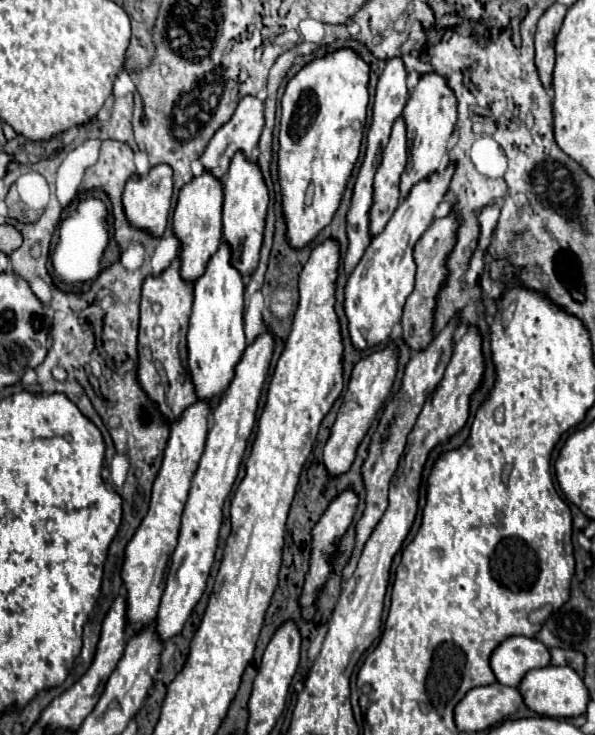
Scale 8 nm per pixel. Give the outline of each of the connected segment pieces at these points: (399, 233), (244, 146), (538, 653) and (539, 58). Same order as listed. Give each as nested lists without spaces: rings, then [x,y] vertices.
[[[455,162],[447,164],[443,172],[433,172],[421,182],[417,182],[411,188],[409,196],[399,204],[391,220],[387,222],[385,230],[371,240],[361,262],[351,272],[345,286],[345,314],[349,318],[349,332],[355,348],[365,350],[385,342],[391,334],[393,324],[401,320],[405,300],[413,292],[415,282],[415,270],[417,270],[413,258],[415,244],[431,226],[433,214],[441,204],[443,196],[447,194],[453,174],[455,174]]]
[[[245,96],[235,114],[231,116],[231,120],[227,124],[223,124],[215,136],[209,140],[203,156],[201,156],[201,162],[207,170],[213,170],[213,174],[217,174],[219,178],[223,178],[223,174],[227,172],[229,168],[229,162],[233,158],[233,154],[237,150],[243,150],[247,156],[251,156],[251,150],[255,148],[255,144],[259,142],[259,136],[261,136],[261,130],[263,130],[263,124],[265,124],[265,108],[263,108],[263,102],[257,98],[257,96]]]
[[[527,636],[507,638],[491,656],[491,668],[497,676],[497,682],[505,686],[519,686],[529,670],[543,668],[549,664],[549,648],[537,638]]]
[[[555,2],[551,8],[545,10],[537,24],[537,34],[535,34],[535,64],[541,76],[541,82],[545,88],[551,84],[551,74],[553,74],[553,64],[555,64],[555,38],[557,32],[563,24],[567,6]]]

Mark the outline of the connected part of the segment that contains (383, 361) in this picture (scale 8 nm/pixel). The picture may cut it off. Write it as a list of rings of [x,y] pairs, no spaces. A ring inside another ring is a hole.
[[[389,344],[383,350],[371,352],[369,356],[361,358],[355,364],[355,368],[351,372],[349,388],[347,388],[343,404],[341,404],[341,410],[339,410],[337,420],[333,424],[333,432],[331,432],[331,436],[325,444],[325,450],[323,450],[323,460],[325,460],[325,466],[331,474],[343,474],[351,468],[359,442],[367,434],[367,430],[369,430],[373,418],[377,416],[379,408],[383,406],[385,398],[391,394],[395,374],[397,374],[397,360],[399,360],[399,348],[395,344]]]

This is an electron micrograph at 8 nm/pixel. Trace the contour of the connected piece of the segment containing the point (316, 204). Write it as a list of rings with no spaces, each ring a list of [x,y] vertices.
[[[341,48],[307,62],[285,88],[281,98],[279,180],[287,220],[287,238],[293,248],[307,246],[331,222],[335,210],[339,208],[363,140],[363,126],[369,106],[369,72],[369,64],[357,52],[351,48]]]

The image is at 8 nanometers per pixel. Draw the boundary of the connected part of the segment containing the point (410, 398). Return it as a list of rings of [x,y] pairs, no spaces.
[[[459,314],[431,340],[431,344],[419,352],[415,352],[405,368],[405,376],[403,376],[403,386],[399,390],[399,394],[393,398],[393,402],[385,408],[381,420],[379,420],[379,426],[377,426],[377,432],[373,434],[373,440],[371,440],[371,446],[369,446],[369,456],[363,464],[363,482],[365,482],[365,490],[367,490],[367,502],[365,502],[365,512],[363,512],[363,518],[357,522],[357,544],[355,544],[355,552],[353,552],[353,558],[349,560],[347,568],[343,570],[343,580],[349,578],[349,574],[353,574],[355,566],[357,566],[357,558],[363,550],[363,544],[367,542],[367,538],[371,536],[371,532],[375,530],[375,526],[379,524],[381,516],[385,514],[387,506],[389,506],[389,500],[387,500],[387,494],[389,494],[389,482],[397,470],[397,464],[403,456],[403,450],[405,450],[405,444],[407,444],[407,436],[409,432],[413,430],[415,426],[415,420],[419,416],[419,412],[423,410],[423,404],[427,400],[427,396],[437,388],[437,384],[441,382],[443,378],[443,372],[445,372],[445,366],[453,354],[453,334],[459,326]]]

